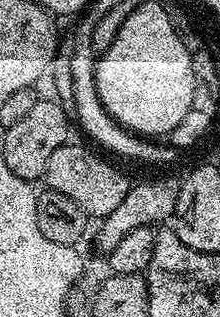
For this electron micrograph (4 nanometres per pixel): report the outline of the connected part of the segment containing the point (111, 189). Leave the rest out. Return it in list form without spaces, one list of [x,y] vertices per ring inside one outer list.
[[[67,142],[51,154],[51,159],[47,162],[43,180],[48,191],[67,194],[71,202],[75,202],[84,210],[89,218],[104,218],[111,214],[113,210],[118,209],[119,204],[126,198],[131,180],[128,180],[119,169],[113,164],[108,164],[96,151],[88,152],[85,148],[80,148],[74,142]]]

